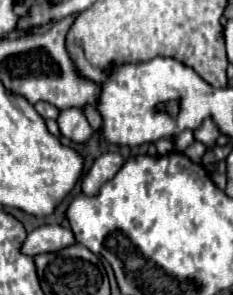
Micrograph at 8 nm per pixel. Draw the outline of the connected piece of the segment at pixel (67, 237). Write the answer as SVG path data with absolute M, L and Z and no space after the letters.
M46 224L28 234L28 238L22 246L22 252L28 256L36 256L36 254L44 254L44 252L56 252L56 250L62 250L64 246L72 246L72 244L76 244L76 238L70 228Z

